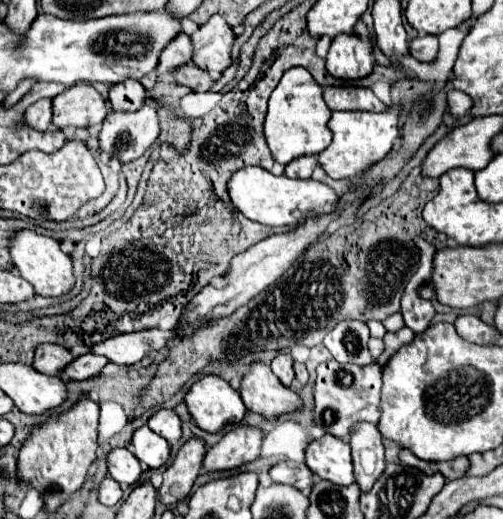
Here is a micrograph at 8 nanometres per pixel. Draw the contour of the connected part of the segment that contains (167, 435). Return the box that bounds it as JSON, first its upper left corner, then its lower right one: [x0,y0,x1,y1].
[148,409,182,443]

